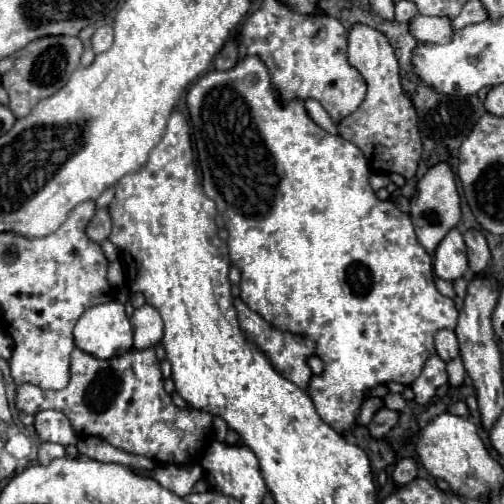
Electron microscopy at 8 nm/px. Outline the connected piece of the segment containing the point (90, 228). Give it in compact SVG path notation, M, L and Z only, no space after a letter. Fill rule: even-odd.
M107 208L97 210L95 216L91 218L91 222L85 228L85 234L89 236L89 240L93 242L103 242L111 232L111 216L107 216Z

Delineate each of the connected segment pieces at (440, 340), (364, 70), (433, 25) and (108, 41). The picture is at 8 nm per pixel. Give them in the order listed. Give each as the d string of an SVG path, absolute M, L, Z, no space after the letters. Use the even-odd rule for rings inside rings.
M439 330L435 334L435 348L437 348L437 356L443 362L457 358L459 356L459 344L457 344L455 332L453 330Z
M357 24L349 32L349 64L359 70L359 74L367 82L367 96L361 106L345 116L337 124L337 132L341 138L353 142L367 158L371 172L375 174L401 174L403 178L413 178L421 160L423 142L417 128L417 112L413 102L405 96L399 80L399 64L393 54L387 38L365 26Z
M415 16L409 24L411 34L425 44L447 44L451 42L455 30L451 28L451 20L445 16Z
M111 26L97 28L95 34L93 34L93 38L91 38L91 44L93 44L93 52L95 54L101 54L107 48L111 48L111 44L113 44L113 28Z

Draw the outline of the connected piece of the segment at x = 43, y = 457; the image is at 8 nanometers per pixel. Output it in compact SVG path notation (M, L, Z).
M43 442L39 446L37 460L39 464L49 464L55 458L63 458L65 456L65 448L61 444L51 444L51 442Z

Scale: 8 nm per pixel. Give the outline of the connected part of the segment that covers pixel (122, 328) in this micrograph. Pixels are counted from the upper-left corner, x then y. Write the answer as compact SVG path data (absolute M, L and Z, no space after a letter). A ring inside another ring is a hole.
M117 300L91 306L77 320L75 330L73 330L73 338L75 338L75 346L79 350L83 350L95 358L101 358L101 360L109 360L113 356L125 354L127 350L131 350L131 344L133 344L133 330L131 330L129 318L125 314L125 306Z

